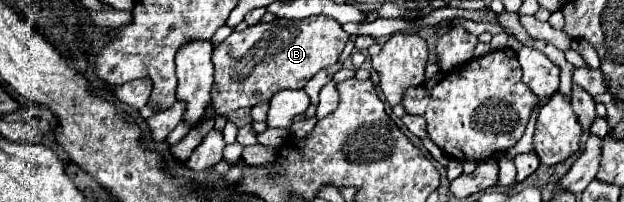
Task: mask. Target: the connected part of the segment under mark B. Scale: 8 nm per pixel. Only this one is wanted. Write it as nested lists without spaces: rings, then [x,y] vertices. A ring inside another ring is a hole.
[[[310,16],[304,20],[286,20],[286,18],[274,18],[268,24],[254,24],[248,26],[244,32],[232,32],[222,44],[214,48],[212,64],[214,64],[214,86],[212,86],[212,106],[218,116],[230,114],[238,108],[252,108],[260,102],[270,100],[280,90],[300,90],[306,86],[306,82],[320,72],[322,68],[328,68],[338,62],[344,44],[348,40],[348,34],[342,30],[342,26],[330,18],[330,16]]]

